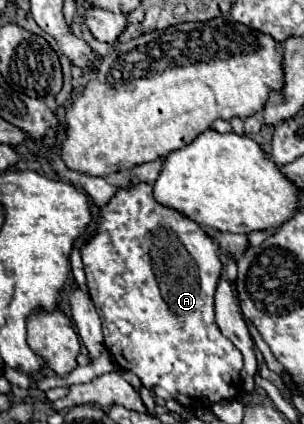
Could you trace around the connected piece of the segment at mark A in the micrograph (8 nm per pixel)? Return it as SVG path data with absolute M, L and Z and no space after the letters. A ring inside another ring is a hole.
M136 183L136 185L120 187L114 193L114 197L104 205L102 215L98 219L98 233L80 249L80 253L82 253L84 271L86 271L86 279L88 279L88 291L90 291L90 297L92 297L96 309L100 313L100 319L102 319L104 345L112 353L118 367L136 373L140 377L142 385L152 389L158 397L176 399L184 407L210 407L216 401L234 399L240 393L242 353L234 347L232 341L228 341L220 333L220 329L218 329L218 325L214 321L214 291L216 291L216 283L220 279L222 263L220 263L220 257L218 257L218 241L214 241L212 233L204 231L198 223L188 219L184 213L180 213L180 211L176 211L172 207L160 205L152 195L152 185L150 183Z

